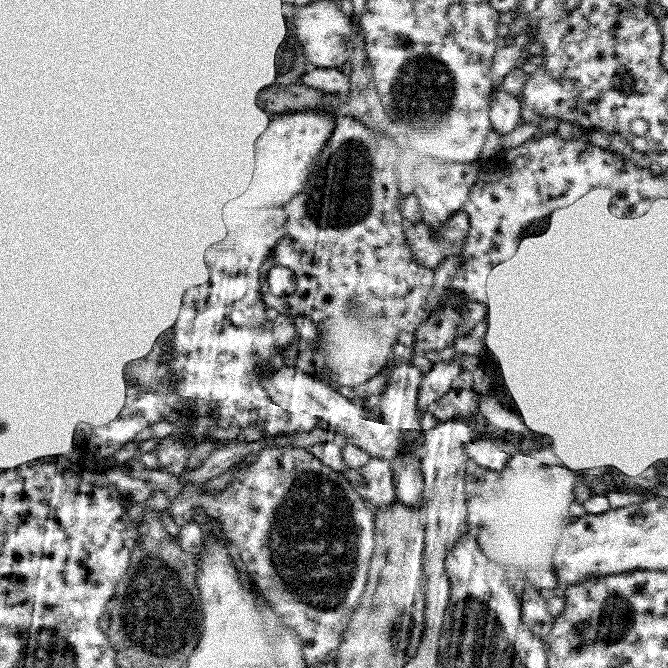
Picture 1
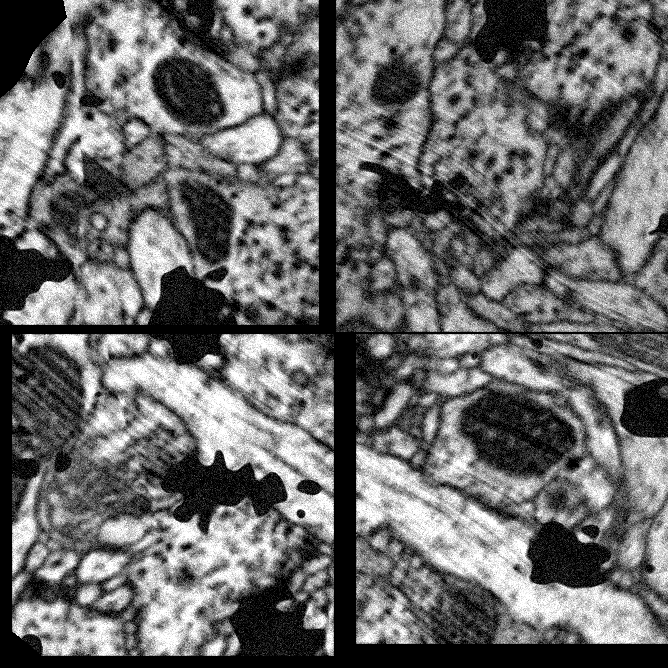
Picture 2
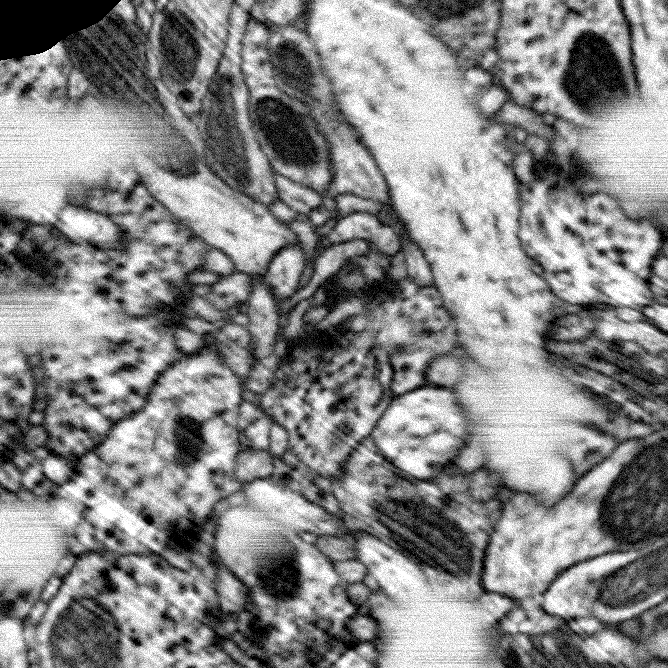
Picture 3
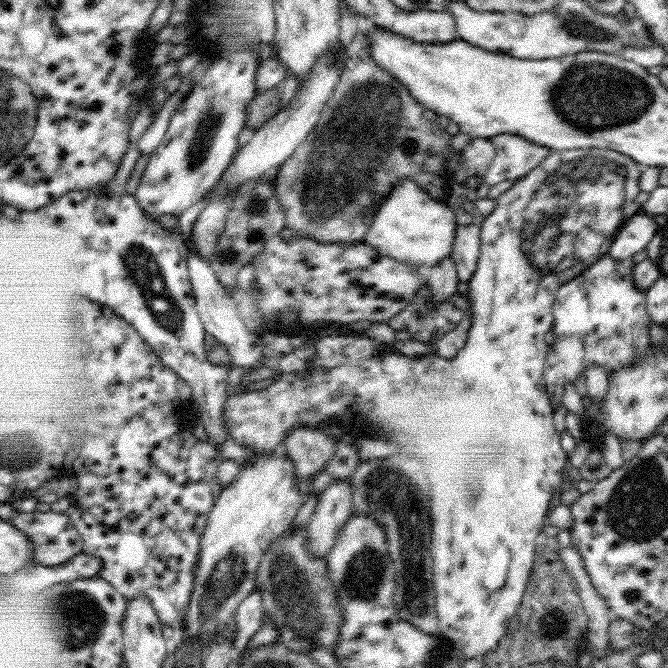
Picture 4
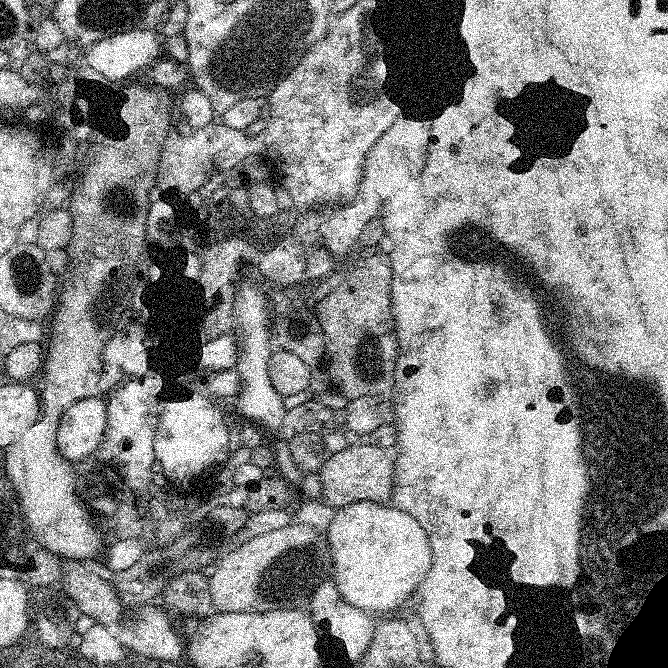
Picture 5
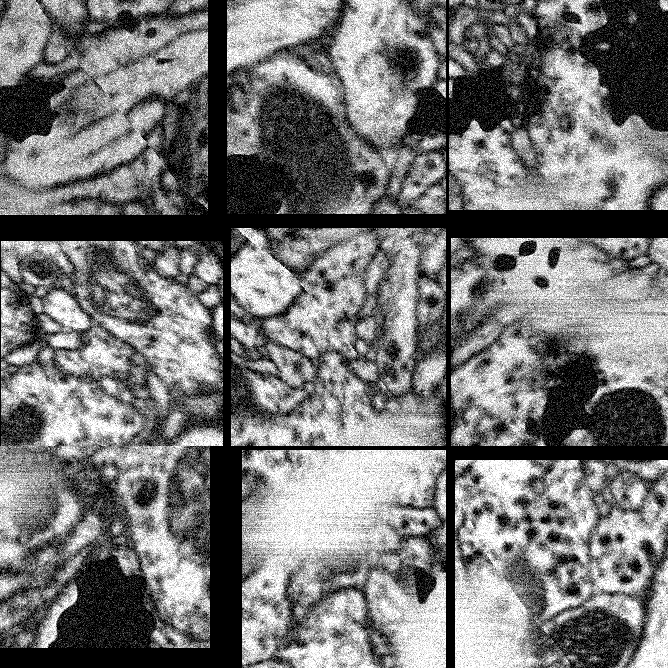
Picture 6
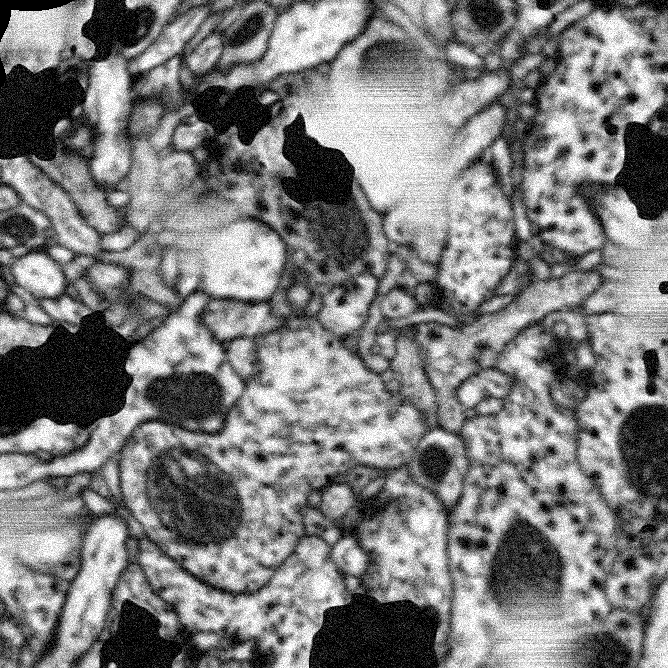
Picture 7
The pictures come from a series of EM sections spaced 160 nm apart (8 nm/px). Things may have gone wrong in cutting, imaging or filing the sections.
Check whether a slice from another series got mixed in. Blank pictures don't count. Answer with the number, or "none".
5

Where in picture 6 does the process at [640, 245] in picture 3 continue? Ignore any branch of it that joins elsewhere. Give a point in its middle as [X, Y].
[106, 356]

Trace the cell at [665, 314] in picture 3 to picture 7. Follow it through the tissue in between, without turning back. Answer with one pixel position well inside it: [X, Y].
[36, 272]

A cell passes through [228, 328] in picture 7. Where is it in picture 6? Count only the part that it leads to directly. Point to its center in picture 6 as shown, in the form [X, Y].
[334, 287]

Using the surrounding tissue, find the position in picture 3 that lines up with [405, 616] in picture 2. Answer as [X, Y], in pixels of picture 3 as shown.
[498, 40]

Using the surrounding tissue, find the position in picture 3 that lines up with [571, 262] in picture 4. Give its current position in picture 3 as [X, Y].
[592, 315]

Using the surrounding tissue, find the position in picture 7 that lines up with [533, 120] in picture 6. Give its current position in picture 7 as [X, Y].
[525, 139]

